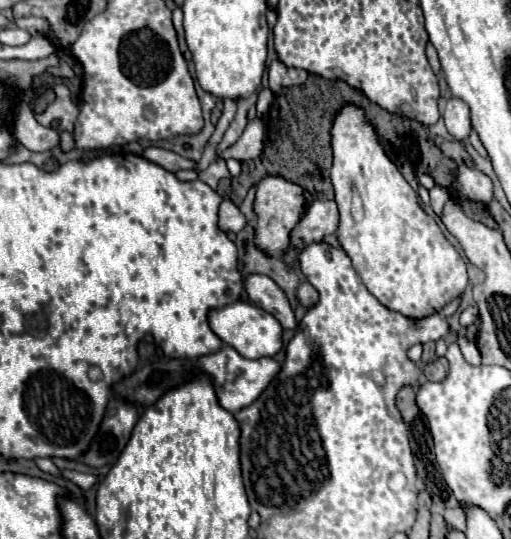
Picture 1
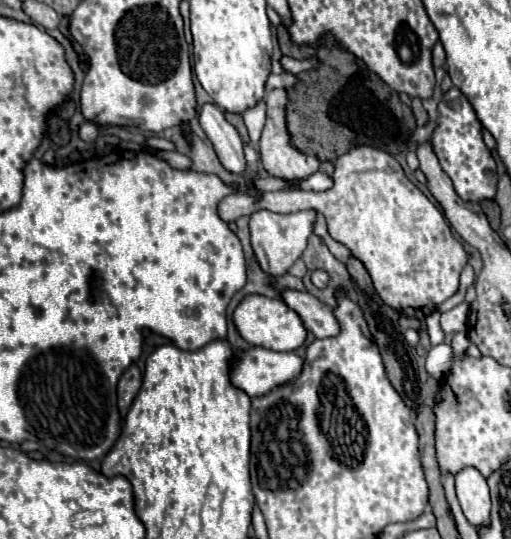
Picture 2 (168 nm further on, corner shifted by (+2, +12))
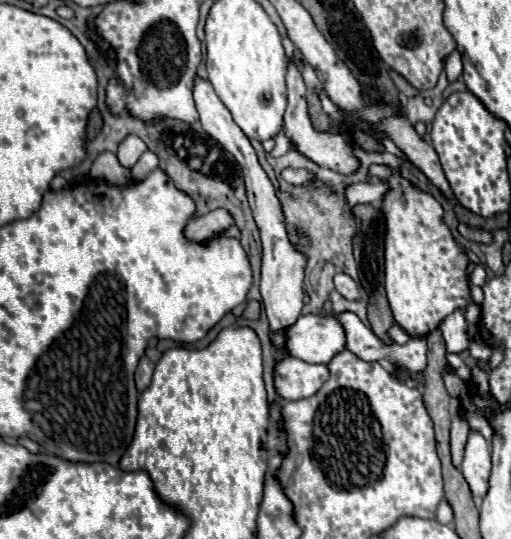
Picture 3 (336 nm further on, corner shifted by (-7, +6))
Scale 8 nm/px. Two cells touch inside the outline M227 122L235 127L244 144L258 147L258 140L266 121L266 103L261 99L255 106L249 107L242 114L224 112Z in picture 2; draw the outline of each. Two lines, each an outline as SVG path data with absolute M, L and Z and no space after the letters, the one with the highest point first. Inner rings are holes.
M261 99L255 106L242 113L250 140L250 145L258 147L258 140L266 121L266 103Z
M224 112L224 115L226 117L227 122L229 122L231 125L235 127L238 134L241 136L241 140L244 141L244 144L250 144L250 138L248 135L247 126L245 126L245 122L243 120L243 115L239 113L232 113L232 112Z

